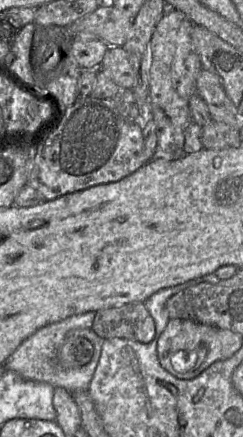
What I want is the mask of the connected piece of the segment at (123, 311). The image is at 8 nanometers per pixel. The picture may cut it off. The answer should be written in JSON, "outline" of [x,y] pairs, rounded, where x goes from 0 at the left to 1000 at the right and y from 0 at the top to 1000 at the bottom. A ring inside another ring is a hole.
{"outline":[[[593,691],[395,714],[374,753],[428,778],[498,773],[617,785],[638,771],[638,737]]]}

